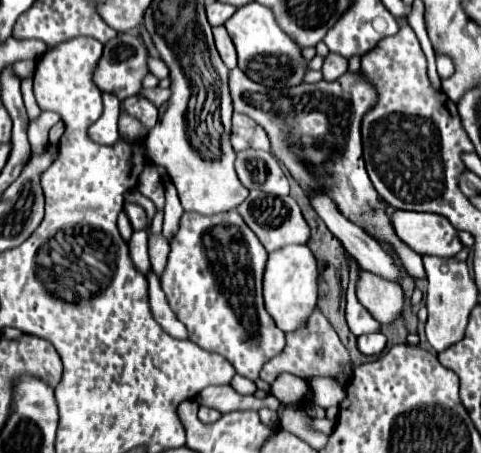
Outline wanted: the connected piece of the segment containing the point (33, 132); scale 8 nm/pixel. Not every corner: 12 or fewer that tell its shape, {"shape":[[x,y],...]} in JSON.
{"shape":[[42,111],[30,122],[27,135],[32,153],[46,150],[50,128],[60,119]]}

